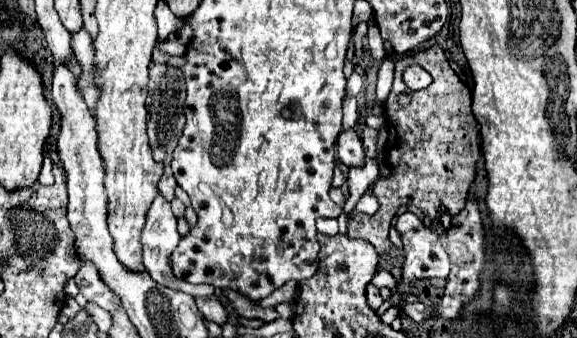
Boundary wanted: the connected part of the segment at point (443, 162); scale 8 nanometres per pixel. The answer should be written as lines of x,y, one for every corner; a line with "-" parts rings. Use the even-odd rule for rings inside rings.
433,42
425,50
415,52
413,56
403,56
395,62
395,80
385,100
385,118
389,130
385,154
391,174
373,184
373,196
379,202
379,210
373,216
359,212
347,220
347,234
351,238
363,238
371,242
379,254
383,254
393,248
389,240
389,228
400,206
413,204
429,216
431,224
441,222
443,208
447,208
451,216
459,214
465,208
467,194
471,190
471,184
475,182
477,162
481,158
479,124
475,120
471,104
471,90
455,74
445,56
445,50
437,42
-
411,64
425,68
433,76
433,82
423,90
409,92
409,106
399,106
397,94
407,92
403,70

